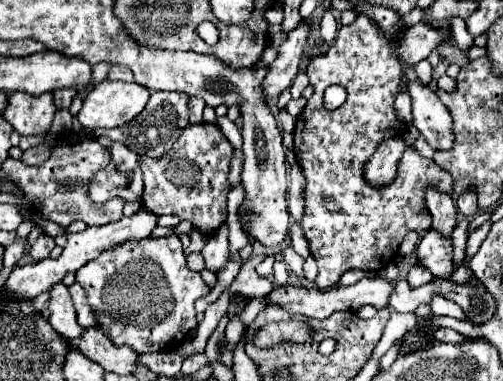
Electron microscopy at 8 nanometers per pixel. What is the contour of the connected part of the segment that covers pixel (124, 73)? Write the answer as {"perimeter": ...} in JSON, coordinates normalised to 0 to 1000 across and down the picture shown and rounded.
{"perimeter":[[[221,176],[213,207],[217,207],[217,213],[225,213],[225,207],[237,207],[237,213],[264,213],[264,197],[260,197],[260,186],[256,186],[252,176]]]}

